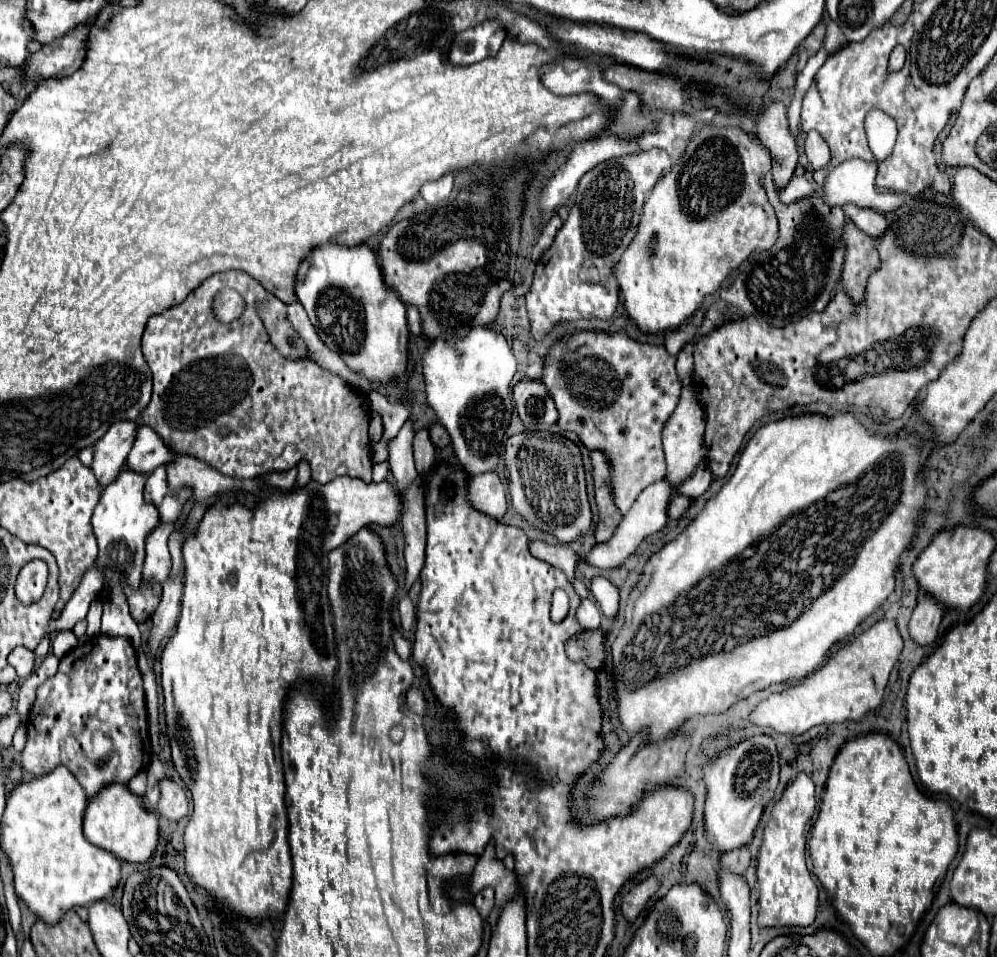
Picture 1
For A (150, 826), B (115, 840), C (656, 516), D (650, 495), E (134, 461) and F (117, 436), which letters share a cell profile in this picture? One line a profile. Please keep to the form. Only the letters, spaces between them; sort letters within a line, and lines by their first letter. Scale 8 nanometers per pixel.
A B
C D
E
F

